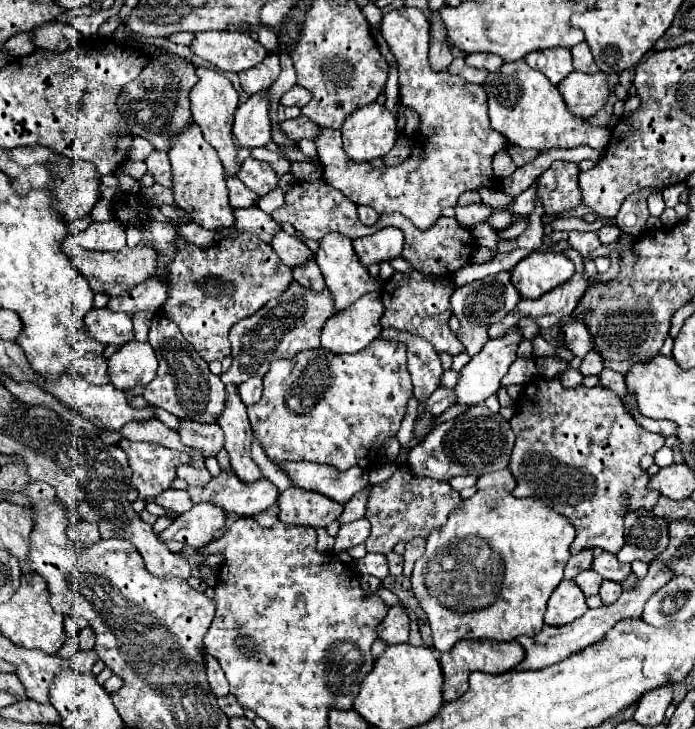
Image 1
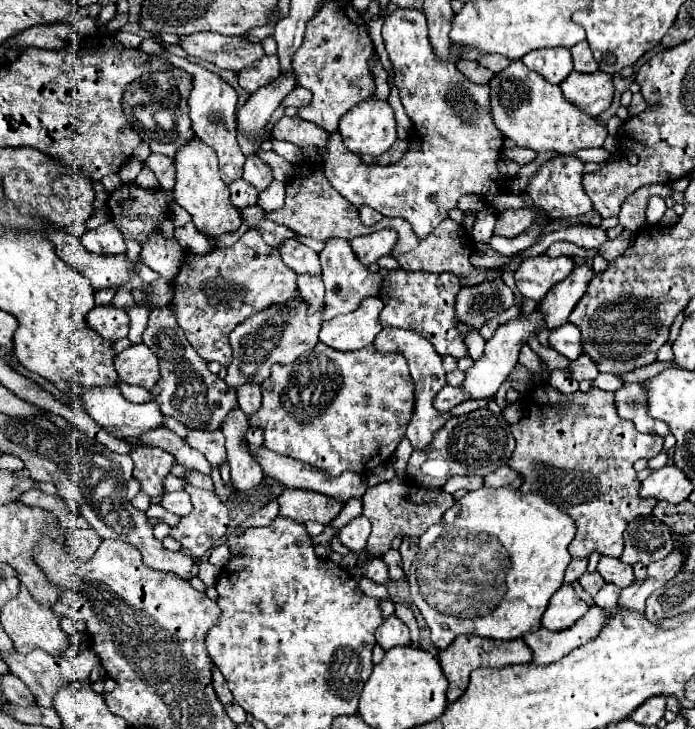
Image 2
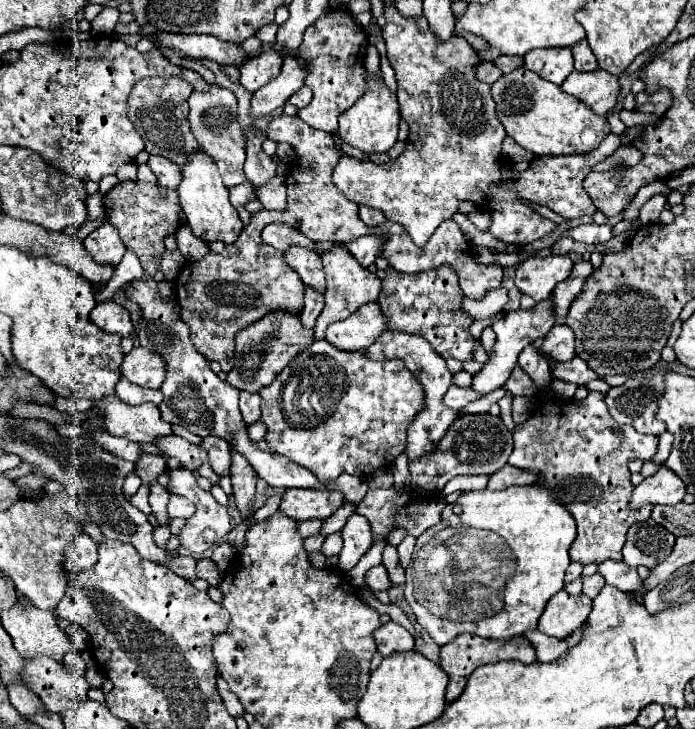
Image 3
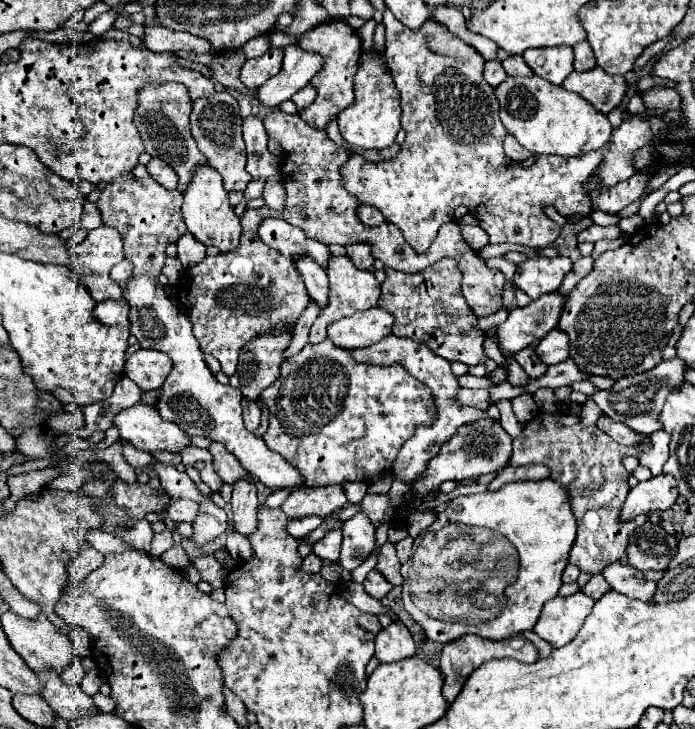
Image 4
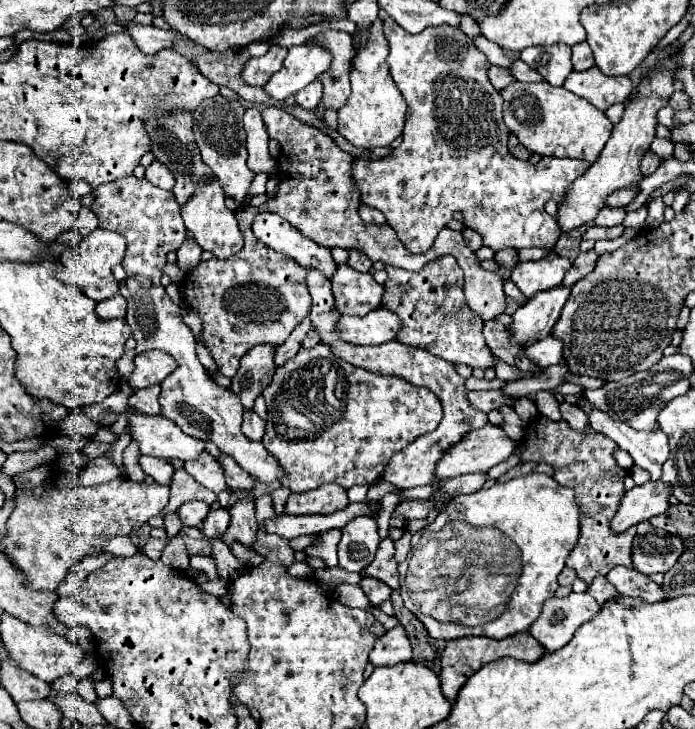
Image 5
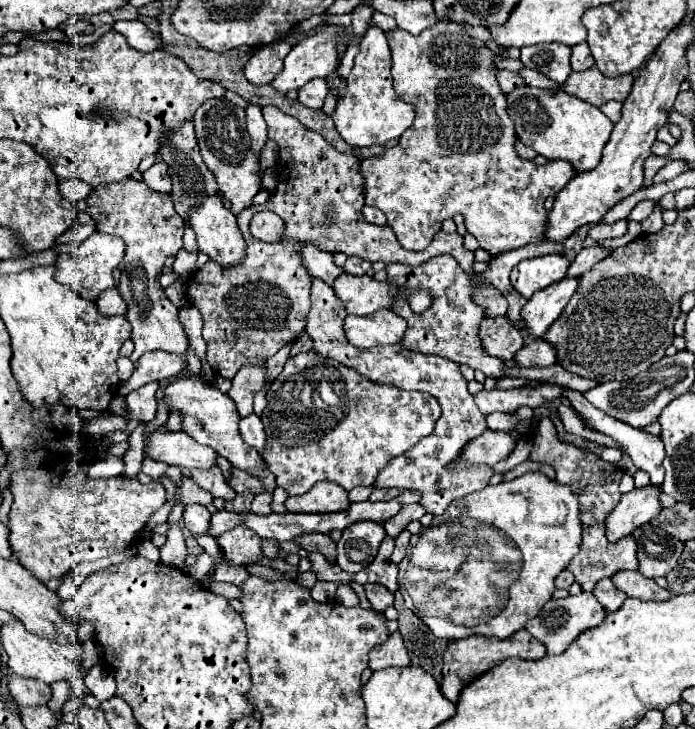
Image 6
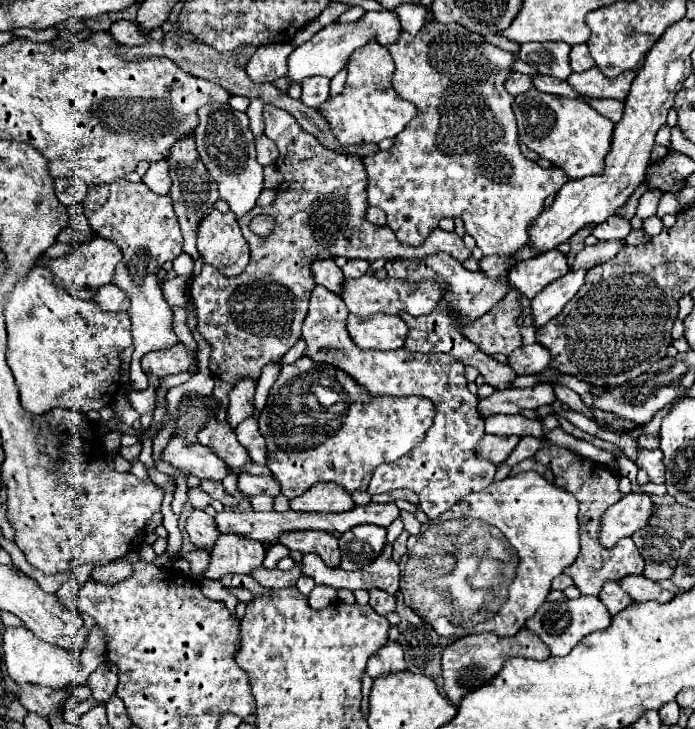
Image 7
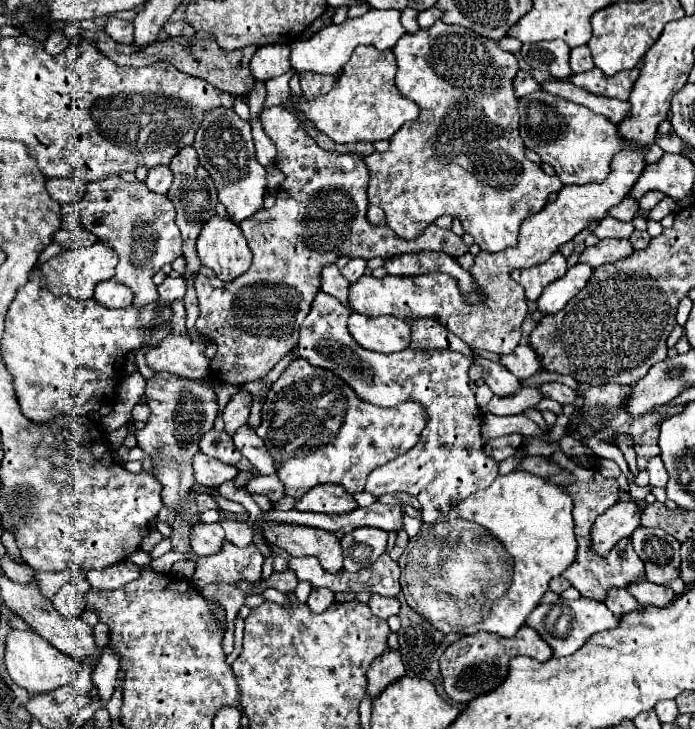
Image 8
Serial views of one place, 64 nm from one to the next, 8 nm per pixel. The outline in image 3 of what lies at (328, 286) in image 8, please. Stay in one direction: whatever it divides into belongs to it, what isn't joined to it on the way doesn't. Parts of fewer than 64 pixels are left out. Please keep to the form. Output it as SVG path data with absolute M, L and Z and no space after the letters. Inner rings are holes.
M272 222L272 224L264 226L262 240L266 244L274 246L280 252L286 252L290 246L302 246L302 248L312 248L312 252L316 252L318 256L322 256L322 250L316 246L316 242L308 240L300 230L290 228L284 222Z

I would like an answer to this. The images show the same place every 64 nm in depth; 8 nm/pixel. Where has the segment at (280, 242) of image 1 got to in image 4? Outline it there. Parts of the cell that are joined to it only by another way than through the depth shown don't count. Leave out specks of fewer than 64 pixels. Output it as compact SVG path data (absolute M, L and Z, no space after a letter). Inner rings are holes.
M300 256L294 262L296 262L296 268L300 270L300 274L304 278L304 284L306 284L306 290L308 290L310 298L316 302L316 306L322 312L324 304L328 304L328 276L326 276L326 270L322 266L318 266L308 256Z

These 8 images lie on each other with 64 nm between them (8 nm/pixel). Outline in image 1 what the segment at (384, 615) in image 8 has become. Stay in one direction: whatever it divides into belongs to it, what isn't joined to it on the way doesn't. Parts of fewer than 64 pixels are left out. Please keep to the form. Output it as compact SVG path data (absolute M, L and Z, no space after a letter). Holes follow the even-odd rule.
M366 554L362 560L356 562L356 572L358 574L372 574L380 580L388 576L388 564L382 554Z

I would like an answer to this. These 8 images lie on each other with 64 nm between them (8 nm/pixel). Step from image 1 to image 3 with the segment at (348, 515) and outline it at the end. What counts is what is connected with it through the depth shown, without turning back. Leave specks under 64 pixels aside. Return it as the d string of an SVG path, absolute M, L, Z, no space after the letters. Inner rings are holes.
M344 502L332 516L328 516L328 518L324 520L324 524L322 524L322 528L320 528L320 536L328 536L328 534L334 534L334 532L340 532L340 530L344 528L348 516L354 514L354 508L356 508L356 506Z

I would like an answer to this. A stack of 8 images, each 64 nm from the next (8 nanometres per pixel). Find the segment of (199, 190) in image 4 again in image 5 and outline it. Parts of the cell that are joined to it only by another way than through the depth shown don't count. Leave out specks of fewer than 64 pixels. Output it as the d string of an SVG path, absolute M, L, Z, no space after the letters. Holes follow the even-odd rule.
M212 180L212 182L200 184L198 190L196 190L196 196L192 196L188 200L188 204L182 208L182 218L184 218L184 224L186 224L188 232L194 236L194 240L200 244L202 250L212 252L220 260L226 260L226 258L234 256L244 246L242 232L238 230L236 216L234 216L234 212L230 212L224 206L224 200L226 200L226 196L220 190L218 180Z

